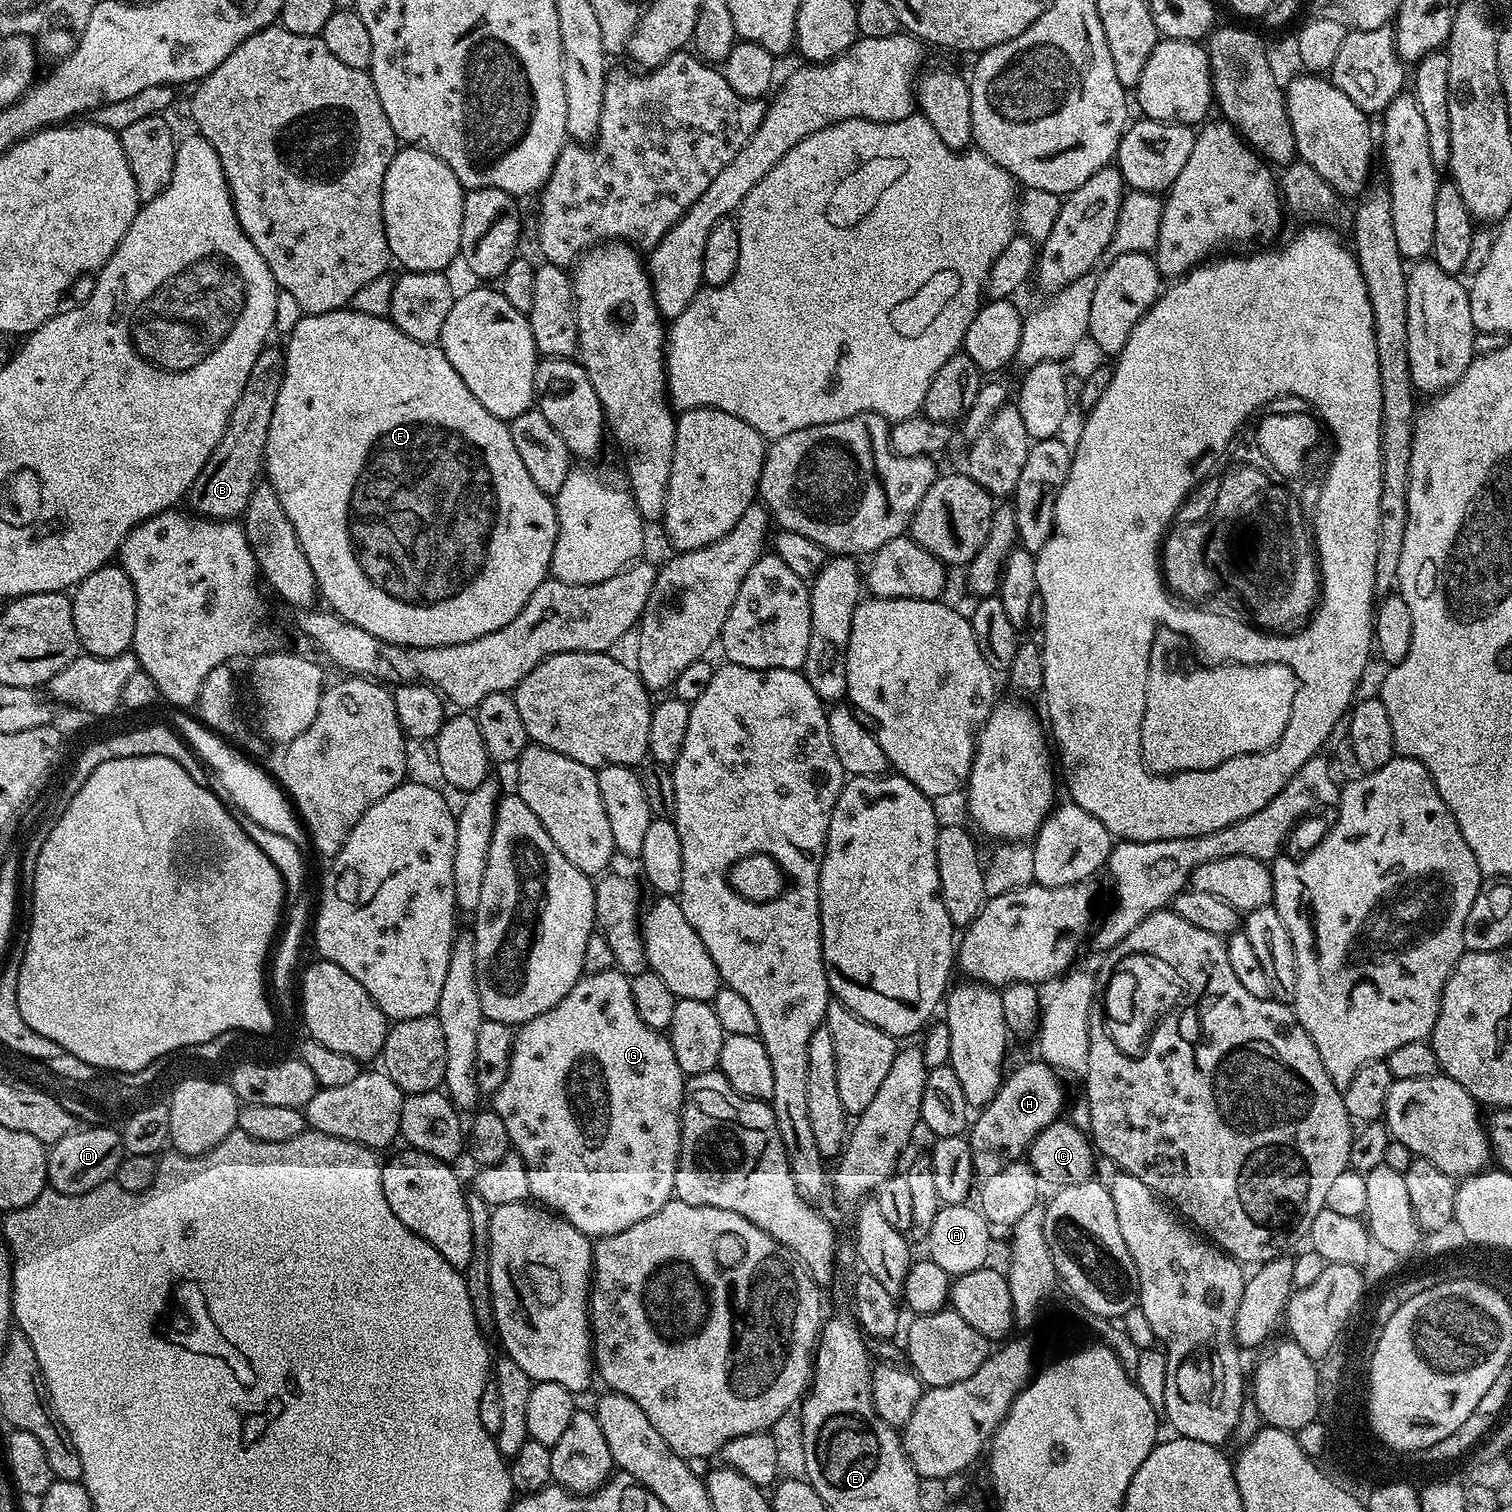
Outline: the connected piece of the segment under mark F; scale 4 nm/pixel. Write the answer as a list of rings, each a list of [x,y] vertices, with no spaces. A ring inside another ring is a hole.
[[[349,306],[299,318],[284,352],[282,390],[278,390],[278,402],[274,402],[262,468],[298,534],[306,562],[314,570],[319,595],[328,599],[327,607],[346,623],[366,630],[366,634],[405,648],[445,648],[482,638],[506,626],[549,575],[556,535],[560,533],[553,497],[534,486],[514,446],[511,427],[474,398],[440,346],[423,344],[402,334],[388,316],[356,312]]]

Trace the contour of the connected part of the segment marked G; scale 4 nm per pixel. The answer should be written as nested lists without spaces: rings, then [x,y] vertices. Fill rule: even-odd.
[[[619,970],[589,972],[562,1002],[515,1029],[506,1082],[494,1094],[494,1111],[506,1125],[512,1148],[526,1162],[532,1196],[589,1238],[613,1236],[673,1199],[685,1083],[667,1035],[638,1018],[631,979]]]

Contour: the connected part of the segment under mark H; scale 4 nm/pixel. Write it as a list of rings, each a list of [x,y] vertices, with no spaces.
[[[1040,1058],[1016,1068],[1005,1075],[1000,1089],[985,1108],[979,1109],[980,1116],[971,1121],[966,1139],[971,1147],[971,1160],[979,1179],[994,1176],[1006,1165],[1019,1161],[1032,1144],[1032,1139],[1046,1126],[1061,1119],[1064,1108],[1064,1084],[1061,1073]]]

